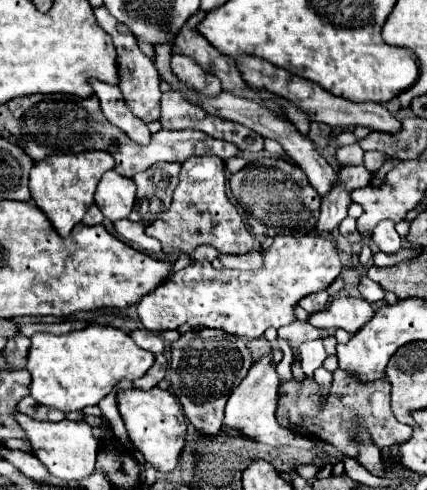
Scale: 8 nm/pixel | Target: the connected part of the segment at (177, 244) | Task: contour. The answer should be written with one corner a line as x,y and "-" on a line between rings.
190,157
182,163
180,183
174,191
172,205
160,219
146,227
146,235
162,243
162,251
178,259
180,255
192,255
200,245
212,245
222,255
244,255
256,249
256,237
246,227
238,209
226,195
224,161
218,157

